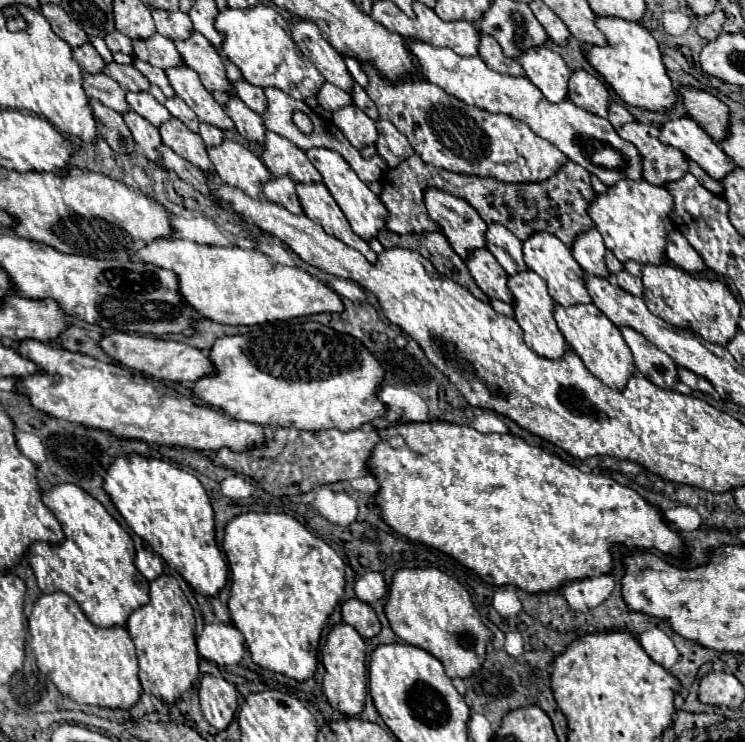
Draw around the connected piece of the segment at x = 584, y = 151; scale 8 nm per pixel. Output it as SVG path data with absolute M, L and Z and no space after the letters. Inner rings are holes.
M407 40L407 50L413 54L415 66L419 72L433 84L441 86L445 92L457 96L465 104L479 106L487 112L503 112L509 114L521 122L525 122L537 136L549 140L555 144L569 160L581 164L587 172L595 174L603 184L615 184L619 178L633 178L641 180L641 158L637 156L637 150L617 136L609 120L595 116L583 108L577 108L571 100L563 100L559 104L553 104L545 100L545 96L527 80L521 76L509 76L491 70L479 56L461 57L451 48L435 48L419 40ZM611 146L615 152L621 154L625 166L621 168L605 168L593 162L593 154L601 148Z

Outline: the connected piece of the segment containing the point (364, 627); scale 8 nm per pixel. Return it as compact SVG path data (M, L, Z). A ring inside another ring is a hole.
M351 598L341 604L341 616L343 616L343 622L353 626L363 638L373 638L381 630L375 610L367 602L361 602L357 598Z

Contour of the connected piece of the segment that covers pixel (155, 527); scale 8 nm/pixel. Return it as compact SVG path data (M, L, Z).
M121 454L103 478L103 488L127 526L157 552L169 568L175 568L187 584L205 596L215 596L227 582L227 564L215 542L213 508L201 482L165 460Z

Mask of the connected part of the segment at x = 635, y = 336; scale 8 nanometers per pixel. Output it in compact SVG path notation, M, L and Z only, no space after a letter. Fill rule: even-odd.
M621 326L619 330L627 346L631 348L637 370L655 386L671 390L673 384L677 382L677 364L665 352L649 344L649 340L641 332L627 326Z

